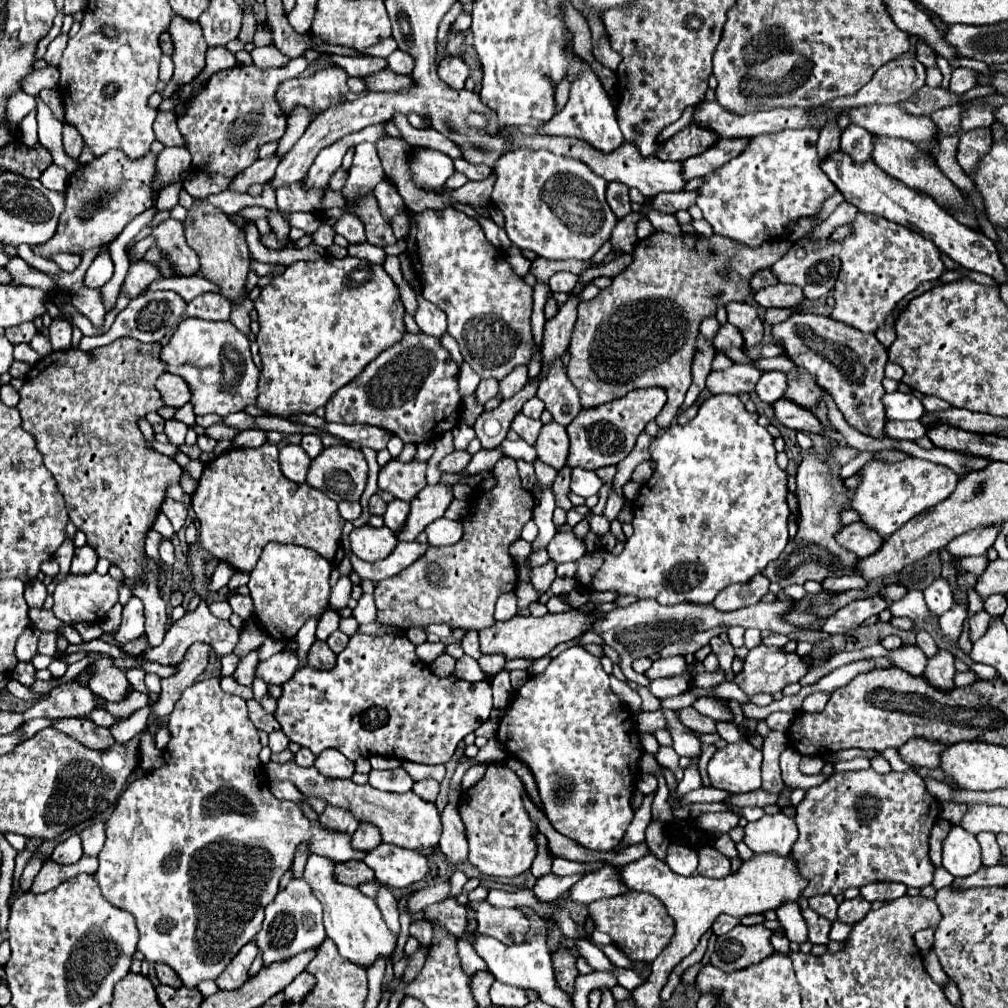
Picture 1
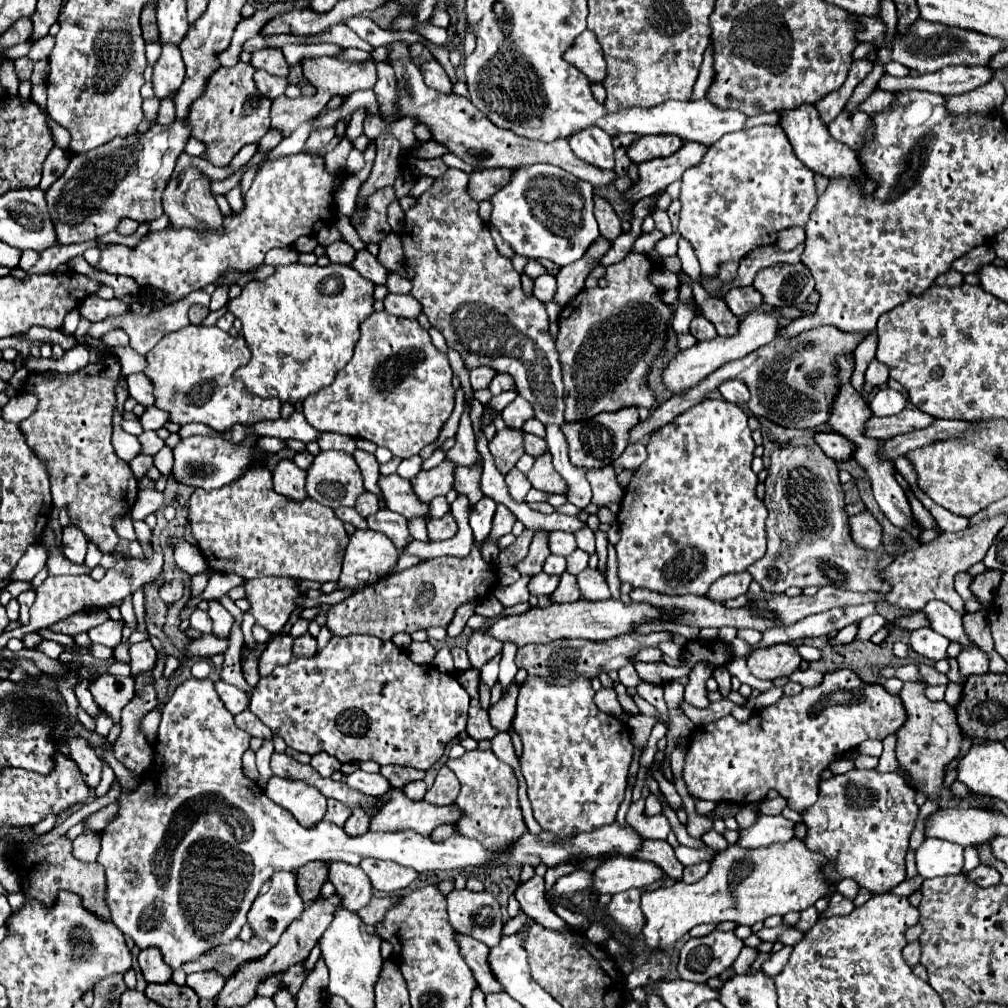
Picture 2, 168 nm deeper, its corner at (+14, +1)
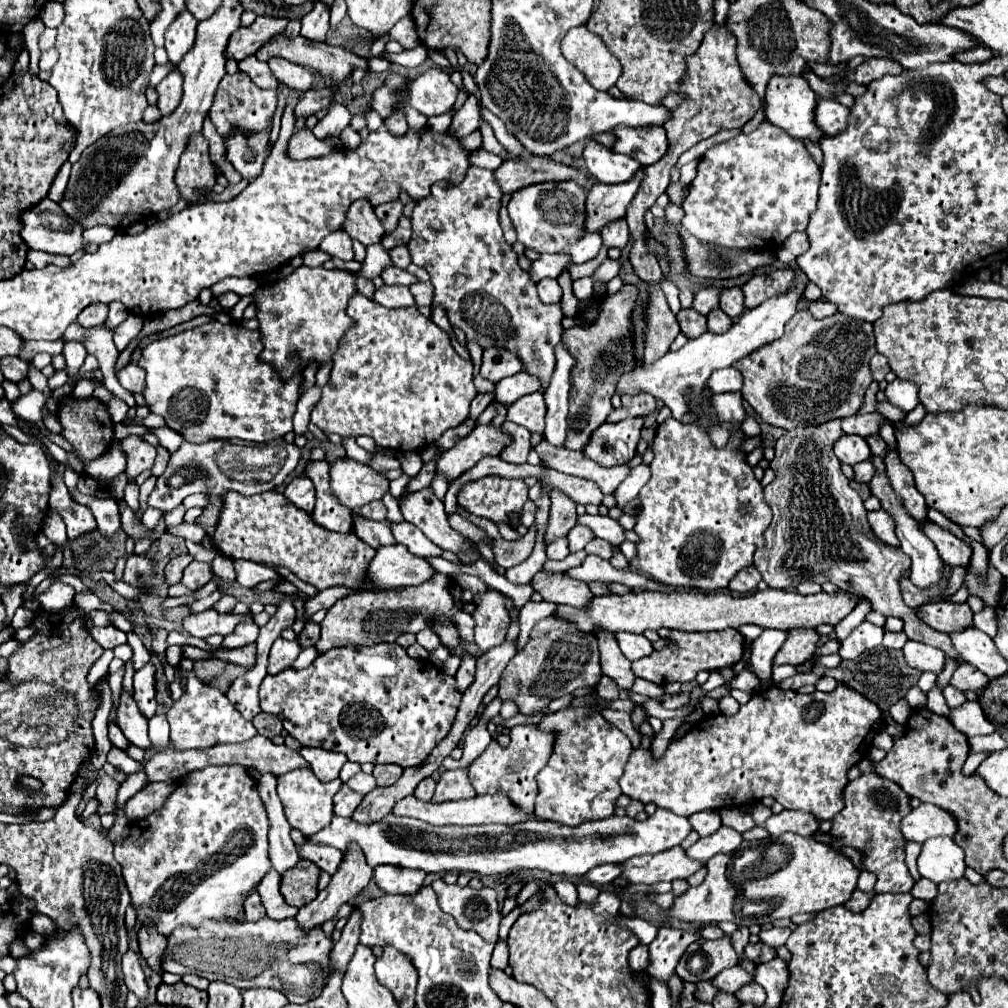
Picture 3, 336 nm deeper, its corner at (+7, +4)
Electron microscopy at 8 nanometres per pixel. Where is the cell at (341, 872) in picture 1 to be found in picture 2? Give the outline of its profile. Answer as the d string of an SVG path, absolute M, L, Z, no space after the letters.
M310 862L302 866L296 874L298 892L304 902L312 902L320 896L320 888L328 882L328 862Z

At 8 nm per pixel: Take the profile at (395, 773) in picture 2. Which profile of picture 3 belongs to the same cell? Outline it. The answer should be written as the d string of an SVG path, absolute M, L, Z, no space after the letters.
M375 765L375 769L373 769L377 787L387 787L387 785L395 783L401 777L401 773L403 773L403 769L399 765Z

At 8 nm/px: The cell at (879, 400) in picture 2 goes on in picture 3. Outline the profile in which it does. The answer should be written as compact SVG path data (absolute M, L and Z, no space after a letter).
M895 379L895 381L891 381L891 383L887 385L885 395L887 395L889 403L901 407L903 411L911 411L911 409L915 409L917 403L919 403L917 391L919 391L919 389L915 387L915 383L903 381L903 379Z

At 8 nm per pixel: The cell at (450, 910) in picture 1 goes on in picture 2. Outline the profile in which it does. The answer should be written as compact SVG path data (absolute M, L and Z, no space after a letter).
M454 934L456 944L460 946L460 954L464 958L464 962L470 966L470 970L474 972L474 978L480 986L480 990L484 994L490 992L502 992L502 986L496 982L496 978L492 978L490 966L488 966L488 946L484 946L480 940L474 940L472 936L464 936L464 934Z

